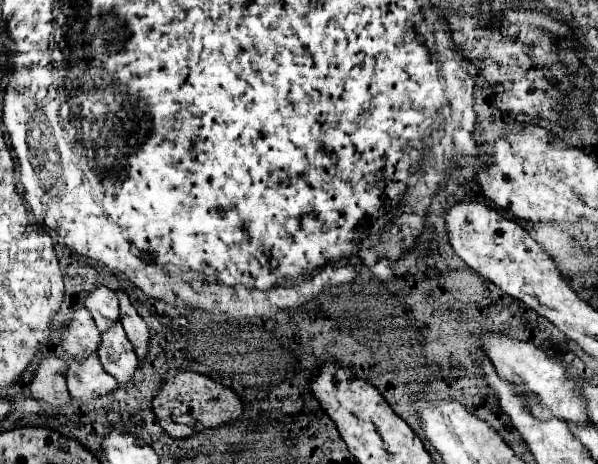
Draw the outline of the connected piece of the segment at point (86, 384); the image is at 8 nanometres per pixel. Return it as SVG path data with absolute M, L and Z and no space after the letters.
M88 354L88 358L84 360L64 356L64 360L68 362L66 370L68 392L72 398L80 402L88 402L92 398L108 394L118 386L118 382L104 372L96 354Z

